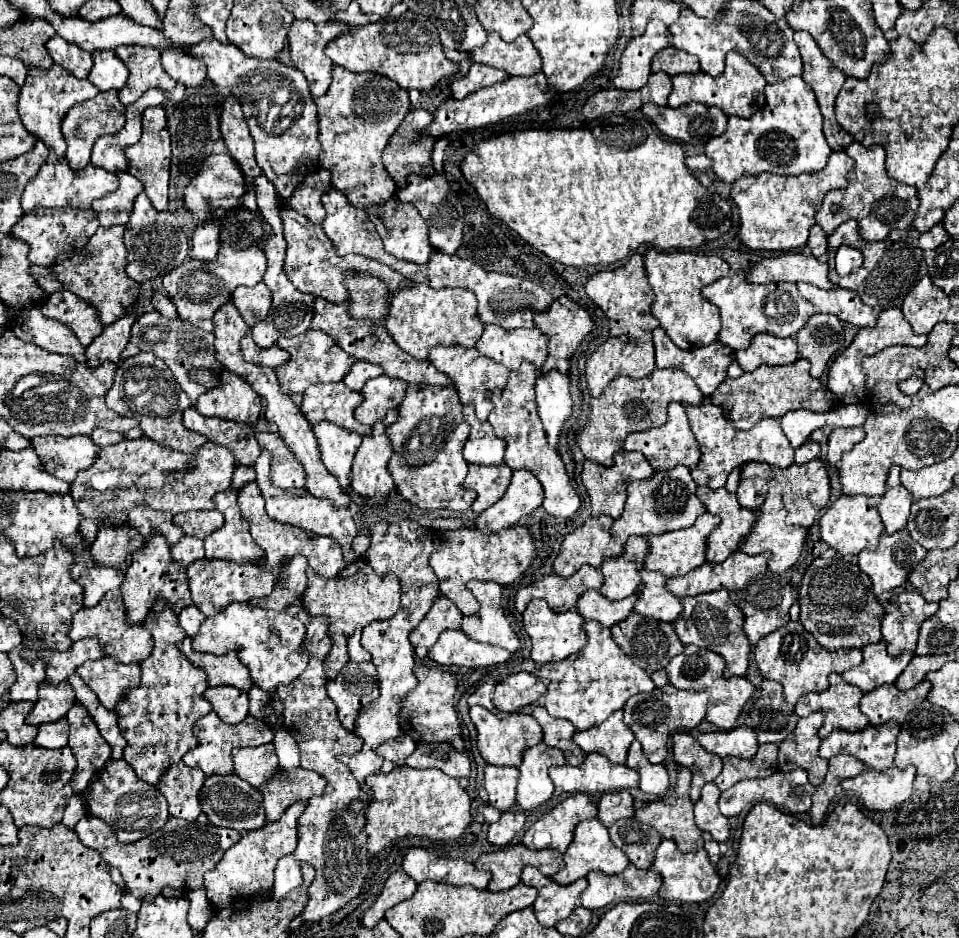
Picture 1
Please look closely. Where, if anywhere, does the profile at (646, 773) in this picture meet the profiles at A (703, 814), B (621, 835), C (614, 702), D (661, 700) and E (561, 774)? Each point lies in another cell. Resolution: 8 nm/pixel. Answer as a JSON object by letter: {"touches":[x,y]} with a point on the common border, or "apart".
{"A":"apart","B":"apart","C":"apart","D":{"touches":[645,755]},"E":{"touches":[636,771]}}

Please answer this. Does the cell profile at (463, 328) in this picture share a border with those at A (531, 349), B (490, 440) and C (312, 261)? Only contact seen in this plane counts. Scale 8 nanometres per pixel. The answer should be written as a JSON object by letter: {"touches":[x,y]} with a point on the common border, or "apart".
{"A":{"touches":[480,336]},"B":"apart","C":{"touches":[399,289]}}

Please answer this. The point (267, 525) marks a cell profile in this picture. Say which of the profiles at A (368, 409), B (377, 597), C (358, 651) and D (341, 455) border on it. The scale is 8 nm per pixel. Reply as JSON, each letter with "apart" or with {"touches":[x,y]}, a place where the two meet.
{"A":"apart","B":{"touches":[323,574]},"C":"apart","D":"apart"}

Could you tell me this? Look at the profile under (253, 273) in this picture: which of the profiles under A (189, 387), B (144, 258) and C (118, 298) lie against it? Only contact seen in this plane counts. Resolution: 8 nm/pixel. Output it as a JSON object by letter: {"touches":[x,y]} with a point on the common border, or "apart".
{"A":{"touches":[194,324]},"B":{"touches":[175,267]},"C":"apart"}

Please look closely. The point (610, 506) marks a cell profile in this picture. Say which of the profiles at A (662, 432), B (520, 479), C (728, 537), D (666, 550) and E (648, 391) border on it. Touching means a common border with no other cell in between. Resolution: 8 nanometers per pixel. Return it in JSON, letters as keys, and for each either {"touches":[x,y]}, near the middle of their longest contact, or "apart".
{"A":{"touches":[643,456]},"B":"apart","C":"apart","D":"apart","E":{"touches":[603,465]}}

